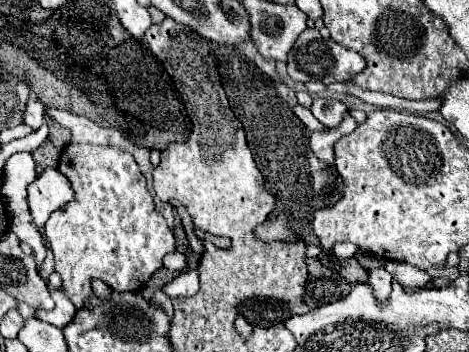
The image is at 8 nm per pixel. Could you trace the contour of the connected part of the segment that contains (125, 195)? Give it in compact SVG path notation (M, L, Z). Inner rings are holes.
M71 143L63 149L57 169L69 179L75 197L49 217L43 227L43 235L55 255L55 273L61 275L63 293L69 295L69 301L75 305L75 309L87 309L85 305L89 305L89 297L93 297L91 279L101 279L115 291L141 291L149 277L161 269L161 259L175 251L175 237L163 215L155 211L153 197L145 187L145 177L131 153L117 147Z

